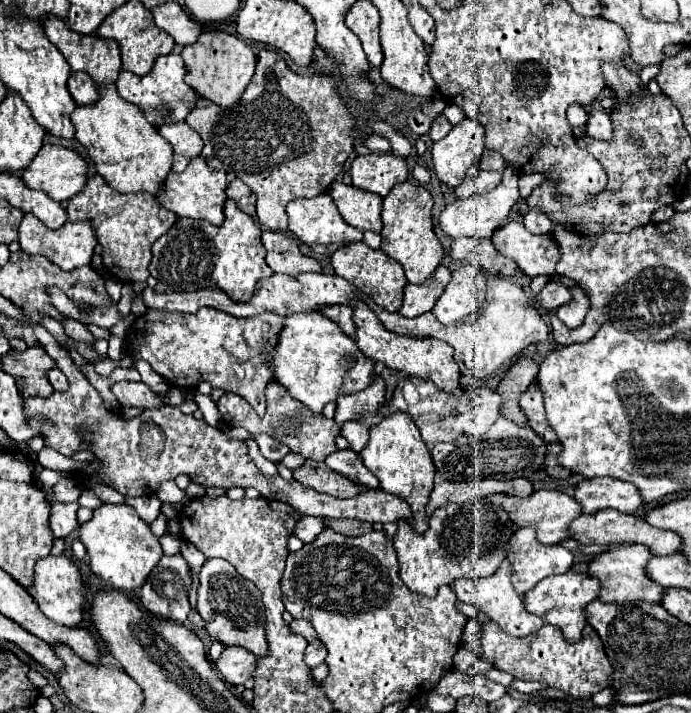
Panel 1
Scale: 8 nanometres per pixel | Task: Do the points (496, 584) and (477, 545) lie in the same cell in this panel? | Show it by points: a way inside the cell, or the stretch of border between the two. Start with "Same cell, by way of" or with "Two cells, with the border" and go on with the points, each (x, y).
Two cells, with the border (451, 586), (460, 578), (478, 581), (479, 579), (490, 577), (506, 561)

